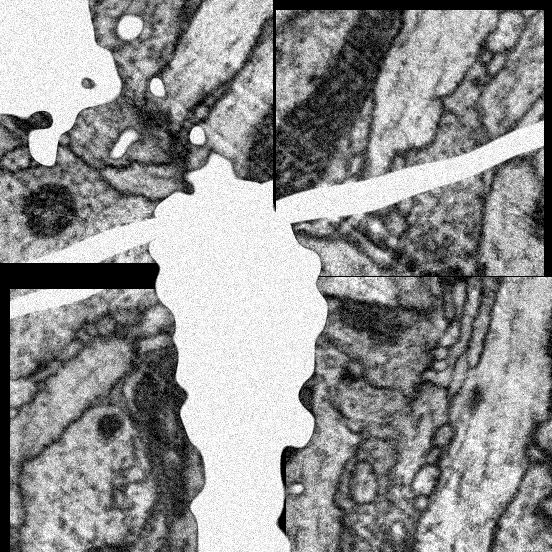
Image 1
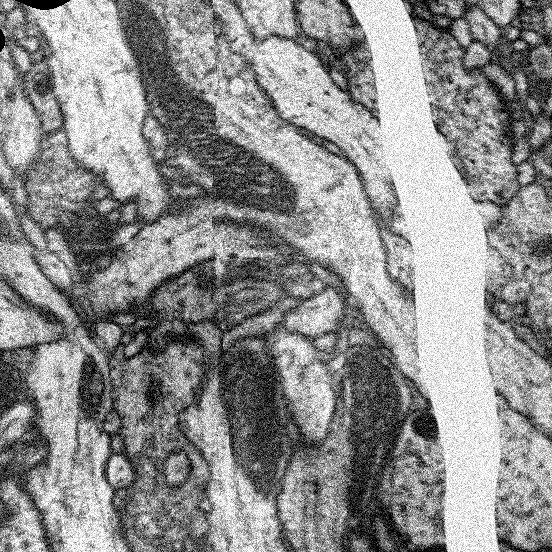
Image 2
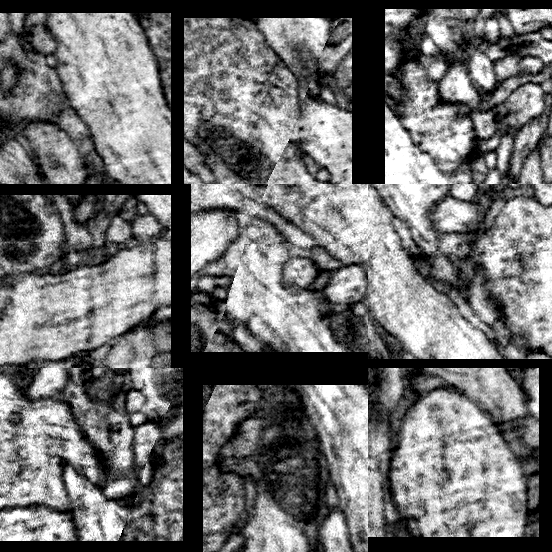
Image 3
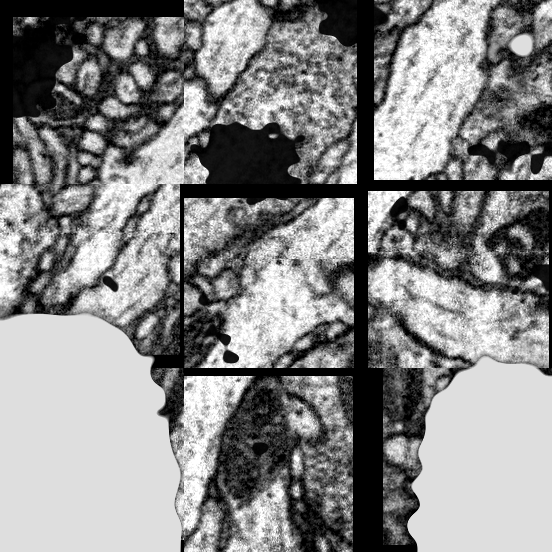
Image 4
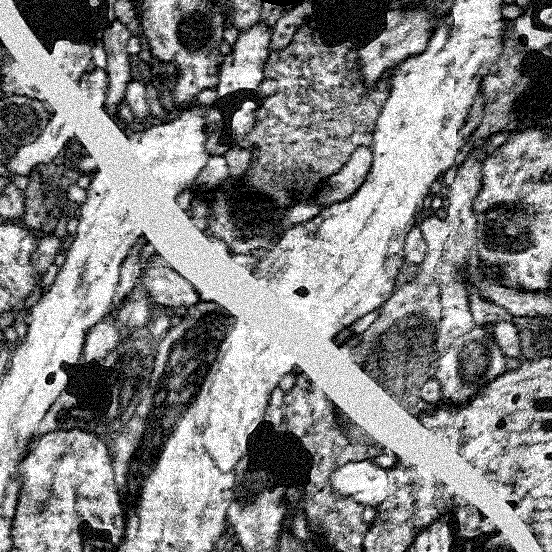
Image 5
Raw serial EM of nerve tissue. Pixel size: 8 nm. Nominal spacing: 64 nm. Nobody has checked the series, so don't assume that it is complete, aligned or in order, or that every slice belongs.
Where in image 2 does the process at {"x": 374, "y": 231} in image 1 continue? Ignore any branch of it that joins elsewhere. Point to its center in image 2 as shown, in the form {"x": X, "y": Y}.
{"x": 128, "y": 212}

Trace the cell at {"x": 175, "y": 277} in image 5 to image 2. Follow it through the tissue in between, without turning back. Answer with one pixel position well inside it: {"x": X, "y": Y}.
{"x": 323, "y": 313}

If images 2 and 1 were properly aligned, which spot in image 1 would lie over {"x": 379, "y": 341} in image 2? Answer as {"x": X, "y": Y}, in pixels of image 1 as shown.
{"x": 163, "y": 340}

